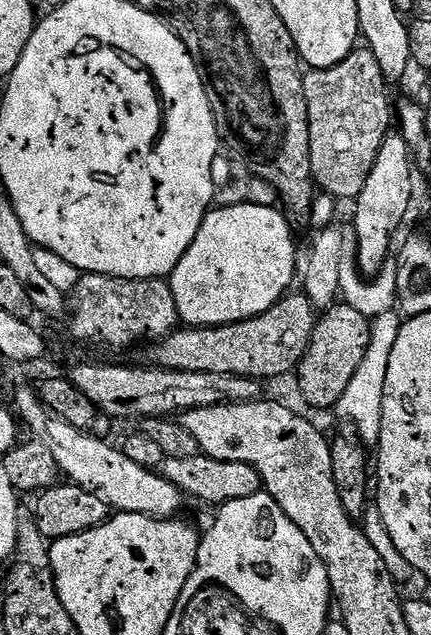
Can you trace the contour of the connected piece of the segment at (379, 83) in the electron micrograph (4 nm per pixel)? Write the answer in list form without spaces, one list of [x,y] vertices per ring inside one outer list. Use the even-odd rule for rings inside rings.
[[[357,47],[342,63],[325,69],[308,69],[304,75],[306,111],[310,123],[310,167],[317,186],[329,197],[356,199],[370,177],[383,141],[394,125],[394,105],[388,102],[388,89],[382,68],[371,50]]]

